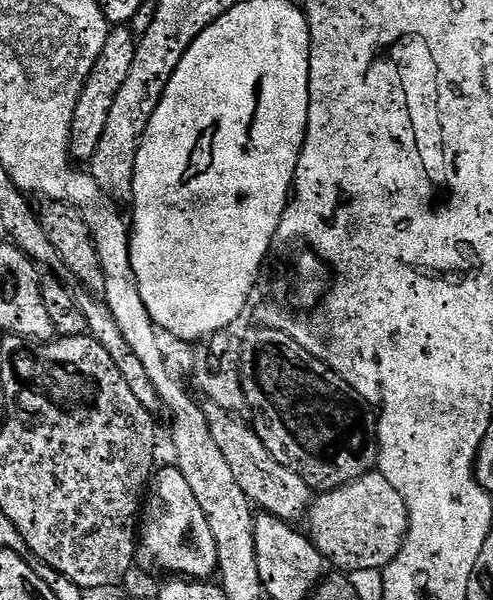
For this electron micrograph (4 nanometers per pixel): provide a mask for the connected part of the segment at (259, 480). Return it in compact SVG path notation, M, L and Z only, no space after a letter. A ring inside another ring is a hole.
M207 403L204 408L208 418L208 430L212 430L212 438L216 438L216 446L220 446L220 454L232 466L232 474L236 474L236 482L240 482L240 490L249 498L251 505L259 509L267 508L266 512L274 518L290 518L305 513L312 503L312 490L288 466L280 466L276 458L264 446L264 442L249 423L242 421L241 415L224 410L220 406Z

